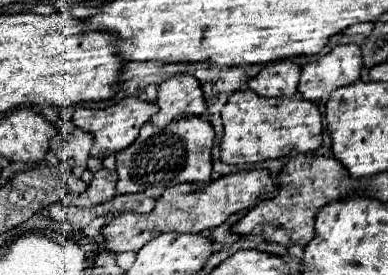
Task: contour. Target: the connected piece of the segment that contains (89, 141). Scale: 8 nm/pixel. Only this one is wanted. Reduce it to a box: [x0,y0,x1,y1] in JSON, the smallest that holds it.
[69,132,93,178]

